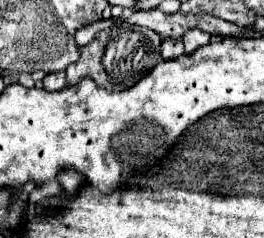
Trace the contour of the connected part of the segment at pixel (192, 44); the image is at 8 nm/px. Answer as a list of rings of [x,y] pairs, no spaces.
[[[189,30],[189,32],[185,32],[185,36],[183,36],[185,52],[187,52],[187,54],[193,54],[197,48],[209,44],[209,40],[211,40],[209,34],[205,34],[205,32],[201,32],[201,30]]]

